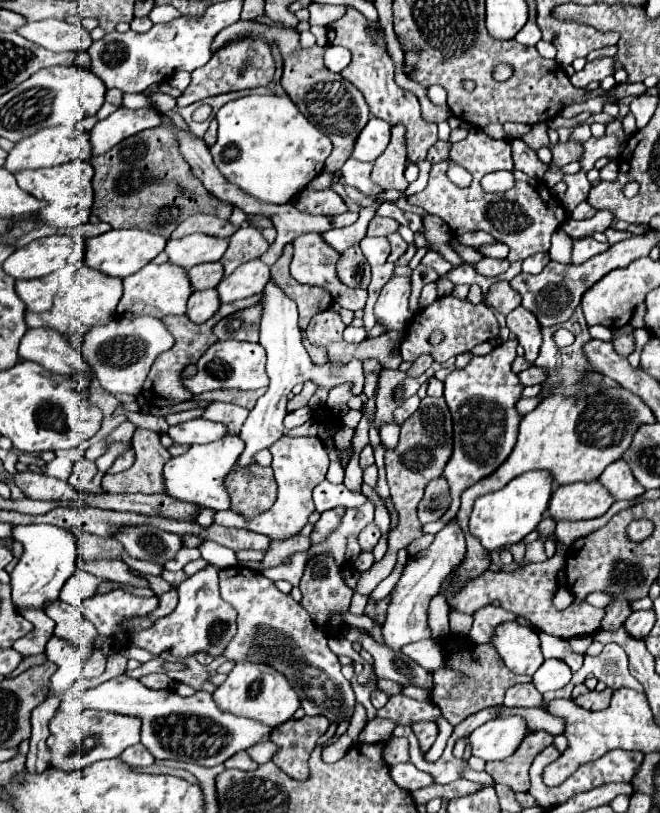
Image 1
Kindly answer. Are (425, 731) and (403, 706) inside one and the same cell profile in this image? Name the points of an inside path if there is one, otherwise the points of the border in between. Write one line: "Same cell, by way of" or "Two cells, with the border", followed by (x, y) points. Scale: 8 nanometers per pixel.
Two cells, with the border (411, 726), (415, 723), (420, 723), (420, 721), (437, 722)

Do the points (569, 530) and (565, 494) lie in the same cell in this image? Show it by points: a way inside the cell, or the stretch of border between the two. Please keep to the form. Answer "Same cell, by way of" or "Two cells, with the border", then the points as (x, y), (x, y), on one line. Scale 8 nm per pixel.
Two cells, with the border (557, 522), (596, 519), (598, 517), (603, 516), (610, 509), (613, 503), (615, 503), (615, 501)

